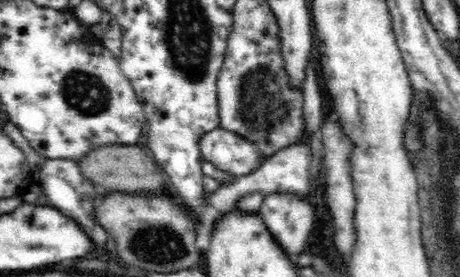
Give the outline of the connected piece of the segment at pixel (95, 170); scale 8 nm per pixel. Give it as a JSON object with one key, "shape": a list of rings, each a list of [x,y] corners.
{"shape":[[[137,144],[134,146],[97,146],[90,154],[78,158],[76,164],[83,177],[92,181],[101,191],[153,191],[168,188],[164,182],[164,172],[158,164],[152,170],[152,157],[148,156]]]}

